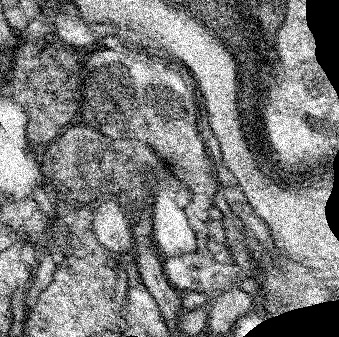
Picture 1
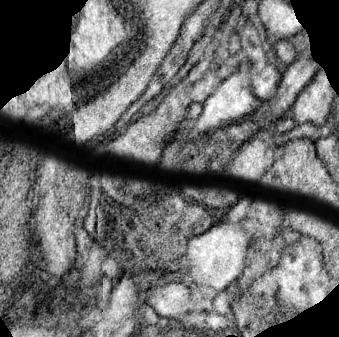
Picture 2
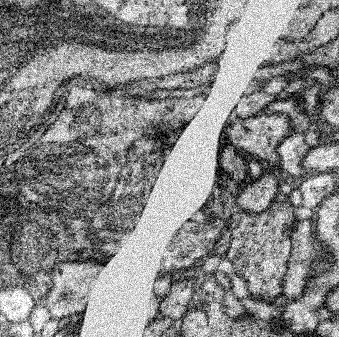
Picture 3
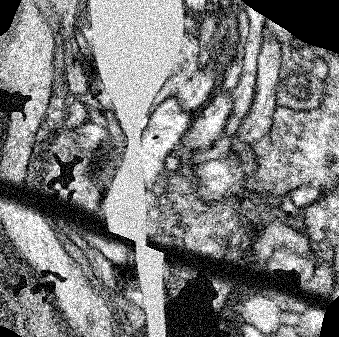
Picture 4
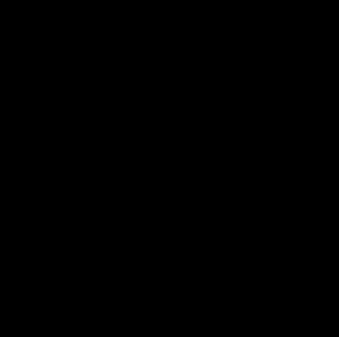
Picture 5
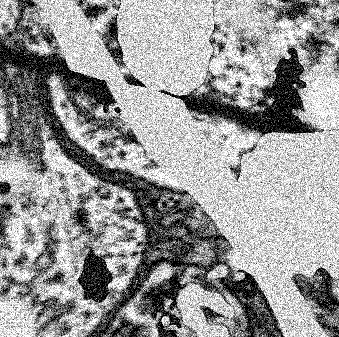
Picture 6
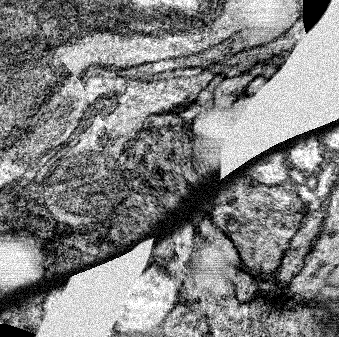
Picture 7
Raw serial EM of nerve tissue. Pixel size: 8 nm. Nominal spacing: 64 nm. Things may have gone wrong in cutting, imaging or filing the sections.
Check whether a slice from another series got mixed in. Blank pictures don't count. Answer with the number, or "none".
6

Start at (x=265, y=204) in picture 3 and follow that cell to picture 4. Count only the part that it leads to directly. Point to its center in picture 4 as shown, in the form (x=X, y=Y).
(x=219, y=180)

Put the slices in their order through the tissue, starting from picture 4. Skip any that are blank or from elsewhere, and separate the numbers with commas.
4, 1, 2, 3, 7

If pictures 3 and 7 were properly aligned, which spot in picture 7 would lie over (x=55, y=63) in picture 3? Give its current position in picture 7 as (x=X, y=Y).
(x=69, y=55)

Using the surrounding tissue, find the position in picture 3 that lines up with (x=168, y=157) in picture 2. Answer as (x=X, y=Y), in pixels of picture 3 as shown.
(x=138, y=148)

